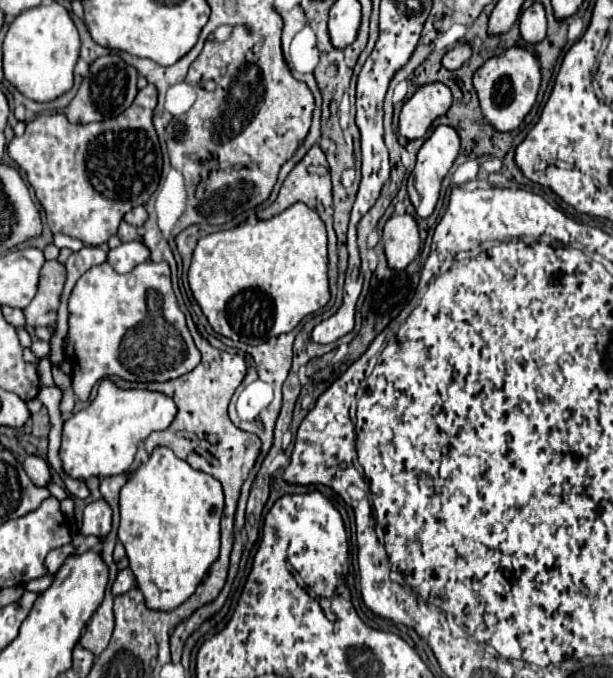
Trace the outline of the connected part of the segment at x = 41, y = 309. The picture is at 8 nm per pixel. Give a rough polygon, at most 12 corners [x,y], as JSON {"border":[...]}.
{"border":[[46,261],[38,293],[24,309],[28,325],[54,325],[66,267]]}

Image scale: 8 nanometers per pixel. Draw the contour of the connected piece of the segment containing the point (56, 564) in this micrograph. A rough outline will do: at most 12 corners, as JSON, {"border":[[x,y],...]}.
{"border":[[74,545],[52,549],[44,561],[46,573],[54,575],[60,569]]}

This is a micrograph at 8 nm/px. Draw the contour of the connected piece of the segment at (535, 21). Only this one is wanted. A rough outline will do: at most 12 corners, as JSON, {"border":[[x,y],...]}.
{"border":[[532,3],[520,17],[526,43],[546,37],[546,11]]}

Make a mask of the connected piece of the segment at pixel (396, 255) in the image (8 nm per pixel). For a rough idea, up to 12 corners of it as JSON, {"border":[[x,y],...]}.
{"border":[[392,215],[382,243],[388,265],[404,269],[420,251],[418,223]]}

